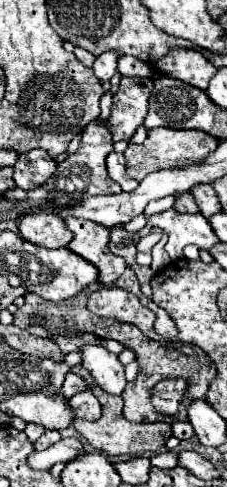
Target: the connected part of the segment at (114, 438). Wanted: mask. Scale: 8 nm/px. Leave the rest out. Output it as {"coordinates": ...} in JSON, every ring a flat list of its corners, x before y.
{"coordinates":[[90,382,90,390,96,394,96,398,102,404,102,418,96,422,86,422,86,420,76,420,74,428,96,448,106,452,108,456,122,456,122,454,136,454,142,456,146,452,162,452,166,448,166,440,172,436,172,426,166,422,142,422,142,424,132,424,126,422,122,416,122,396,112,396,106,394,104,390,98,390,94,382]]}

